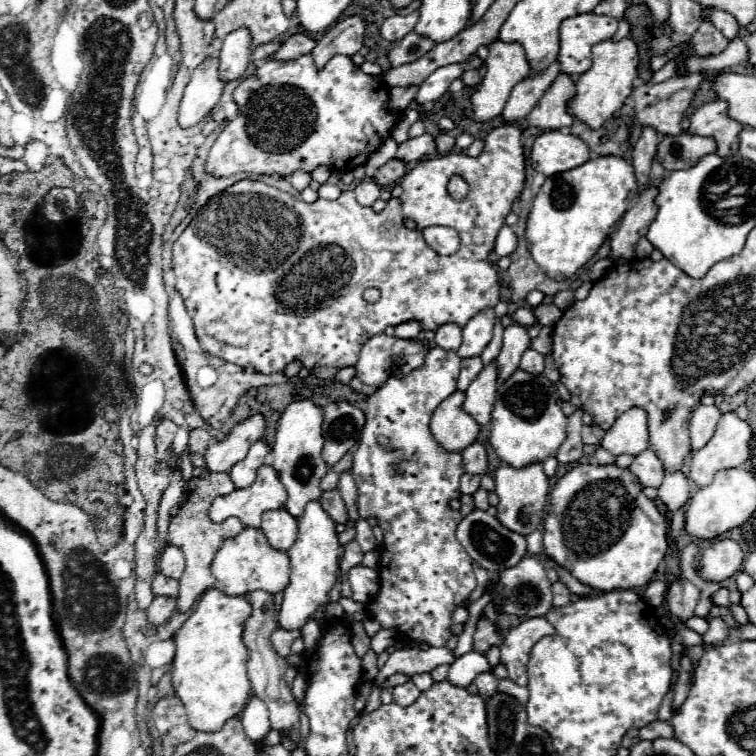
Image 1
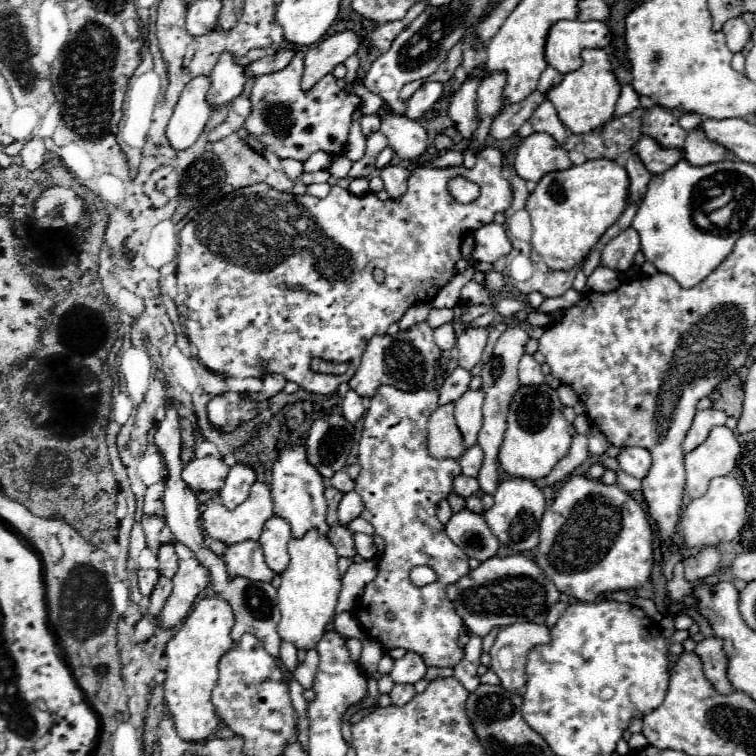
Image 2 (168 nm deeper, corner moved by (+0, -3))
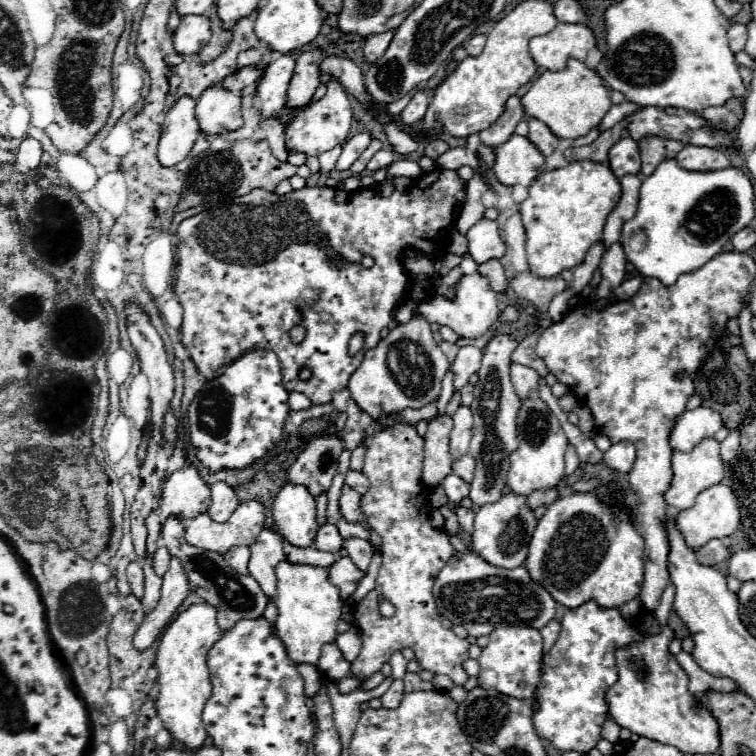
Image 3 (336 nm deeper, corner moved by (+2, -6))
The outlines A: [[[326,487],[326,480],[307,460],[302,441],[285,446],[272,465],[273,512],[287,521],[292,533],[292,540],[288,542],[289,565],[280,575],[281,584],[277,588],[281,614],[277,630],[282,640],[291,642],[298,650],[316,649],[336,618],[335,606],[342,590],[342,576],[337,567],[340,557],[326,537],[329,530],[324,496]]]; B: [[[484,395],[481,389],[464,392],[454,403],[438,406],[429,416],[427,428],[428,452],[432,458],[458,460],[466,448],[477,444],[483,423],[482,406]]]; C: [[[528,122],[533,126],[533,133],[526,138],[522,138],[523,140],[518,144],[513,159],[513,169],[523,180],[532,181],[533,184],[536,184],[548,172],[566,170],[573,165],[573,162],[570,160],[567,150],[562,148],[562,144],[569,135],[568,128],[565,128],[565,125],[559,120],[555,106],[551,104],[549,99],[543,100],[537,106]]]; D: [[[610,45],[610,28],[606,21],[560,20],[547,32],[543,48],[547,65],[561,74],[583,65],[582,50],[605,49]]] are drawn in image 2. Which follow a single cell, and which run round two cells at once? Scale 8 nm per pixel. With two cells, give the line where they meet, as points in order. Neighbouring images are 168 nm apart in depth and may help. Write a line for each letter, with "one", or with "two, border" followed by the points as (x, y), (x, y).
A: two, border (325, 535), (311, 528), (302, 536), (292, 538)
B: two, border (454, 403), (454, 420), (460, 431), (462, 443), (466, 447)
C: two, border (533, 131), (547, 133), (561, 146)
D: one

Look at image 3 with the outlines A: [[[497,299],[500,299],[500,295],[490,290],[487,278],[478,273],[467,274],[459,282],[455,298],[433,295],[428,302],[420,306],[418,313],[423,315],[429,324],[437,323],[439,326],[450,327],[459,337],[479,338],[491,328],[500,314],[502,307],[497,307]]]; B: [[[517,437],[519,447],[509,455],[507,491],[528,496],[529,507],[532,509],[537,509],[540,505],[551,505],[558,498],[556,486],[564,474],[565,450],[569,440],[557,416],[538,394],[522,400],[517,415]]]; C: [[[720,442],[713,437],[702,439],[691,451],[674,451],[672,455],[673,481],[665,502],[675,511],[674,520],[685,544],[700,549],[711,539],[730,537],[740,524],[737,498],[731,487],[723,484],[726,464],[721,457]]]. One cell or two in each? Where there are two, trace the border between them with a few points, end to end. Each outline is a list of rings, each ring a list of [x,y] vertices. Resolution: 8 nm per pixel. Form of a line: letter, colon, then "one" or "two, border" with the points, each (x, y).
A: one
B: two, border (555, 487), (550, 486), (548, 488), (532, 490), (527, 495)
C: two, border (721, 482), (705, 488), (696, 497), (691, 506), (675, 513)

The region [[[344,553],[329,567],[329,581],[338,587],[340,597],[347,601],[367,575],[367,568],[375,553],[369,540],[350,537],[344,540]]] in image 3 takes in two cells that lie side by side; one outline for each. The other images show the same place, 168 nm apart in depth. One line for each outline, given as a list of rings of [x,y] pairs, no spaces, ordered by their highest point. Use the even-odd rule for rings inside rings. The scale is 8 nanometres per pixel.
[[[350,537],[350,539],[344,540],[344,553],[353,563],[366,571],[373,559],[375,553],[374,547],[369,543],[369,540],[360,539],[359,537]]]
[[[345,554],[339,555],[337,561],[328,569],[329,581],[338,587],[343,602],[353,595],[361,579],[367,575],[366,571],[359,569]]]

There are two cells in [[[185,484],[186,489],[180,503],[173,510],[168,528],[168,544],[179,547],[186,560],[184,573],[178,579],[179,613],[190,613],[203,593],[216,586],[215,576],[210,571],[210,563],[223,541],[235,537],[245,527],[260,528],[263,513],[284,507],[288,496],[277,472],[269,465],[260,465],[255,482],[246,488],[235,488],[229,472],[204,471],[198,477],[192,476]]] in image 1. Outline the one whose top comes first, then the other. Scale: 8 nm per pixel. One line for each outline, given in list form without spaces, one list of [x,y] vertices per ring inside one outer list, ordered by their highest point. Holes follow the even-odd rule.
[[[260,465],[255,482],[249,485],[249,487],[235,488],[231,493],[213,500],[213,504],[211,504],[209,509],[209,517],[217,523],[226,521],[227,518],[237,518],[240,519],[245,527],[260,528],[263,513],[284,507],[287,502],[287,496],[287,490],[285,490],[283,484],[279,481],[273,466]]]
[[[204,471],[198,477],[192,476],[192,479],[185,484],[186,489],[180,503],[173,510],[168,528],[168,544],[179,547],[184,554],[184,560],[186,560],[184,573],[178,579],[180,586],[177,608],[179,613],[190,613],[203,593],[207,589],[212,589],[216,586],[215,576],[210,571],[210,563],[214,560],[215,553],[218,553],[223,541],[235,537],[245,529],[240,519],[227,518],[226,521],[217,523],[209,517],[209,509],[213,504],[213,500],[235,490],[235,484],[232,484],[229,472]]]

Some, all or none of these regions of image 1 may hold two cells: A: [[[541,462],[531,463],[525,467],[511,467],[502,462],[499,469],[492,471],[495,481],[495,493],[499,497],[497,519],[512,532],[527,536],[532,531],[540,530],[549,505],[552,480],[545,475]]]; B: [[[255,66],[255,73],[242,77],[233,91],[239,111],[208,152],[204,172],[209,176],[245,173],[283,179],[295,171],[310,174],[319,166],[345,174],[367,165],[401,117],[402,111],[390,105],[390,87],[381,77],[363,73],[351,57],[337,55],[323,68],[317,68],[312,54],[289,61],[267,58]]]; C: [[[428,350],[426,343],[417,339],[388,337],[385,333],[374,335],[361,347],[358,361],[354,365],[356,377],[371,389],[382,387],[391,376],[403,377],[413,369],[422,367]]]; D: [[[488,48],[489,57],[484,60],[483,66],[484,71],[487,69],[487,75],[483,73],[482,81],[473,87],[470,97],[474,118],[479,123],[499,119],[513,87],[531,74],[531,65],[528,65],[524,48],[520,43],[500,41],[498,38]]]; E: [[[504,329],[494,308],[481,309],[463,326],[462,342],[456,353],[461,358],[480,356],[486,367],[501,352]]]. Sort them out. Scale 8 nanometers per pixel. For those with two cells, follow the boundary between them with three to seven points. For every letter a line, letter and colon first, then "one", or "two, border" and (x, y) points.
A: one
B: one
C: one
D: one
E: two, border (496, 318), (492, 327), (491, 338), (479, 355)

